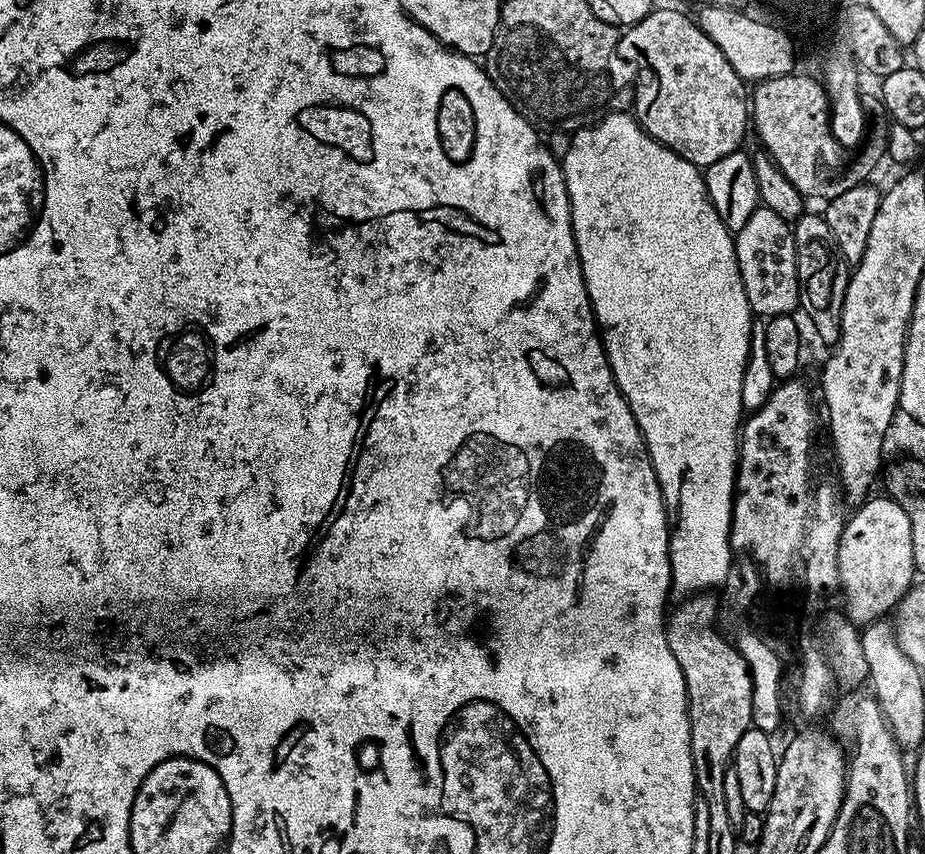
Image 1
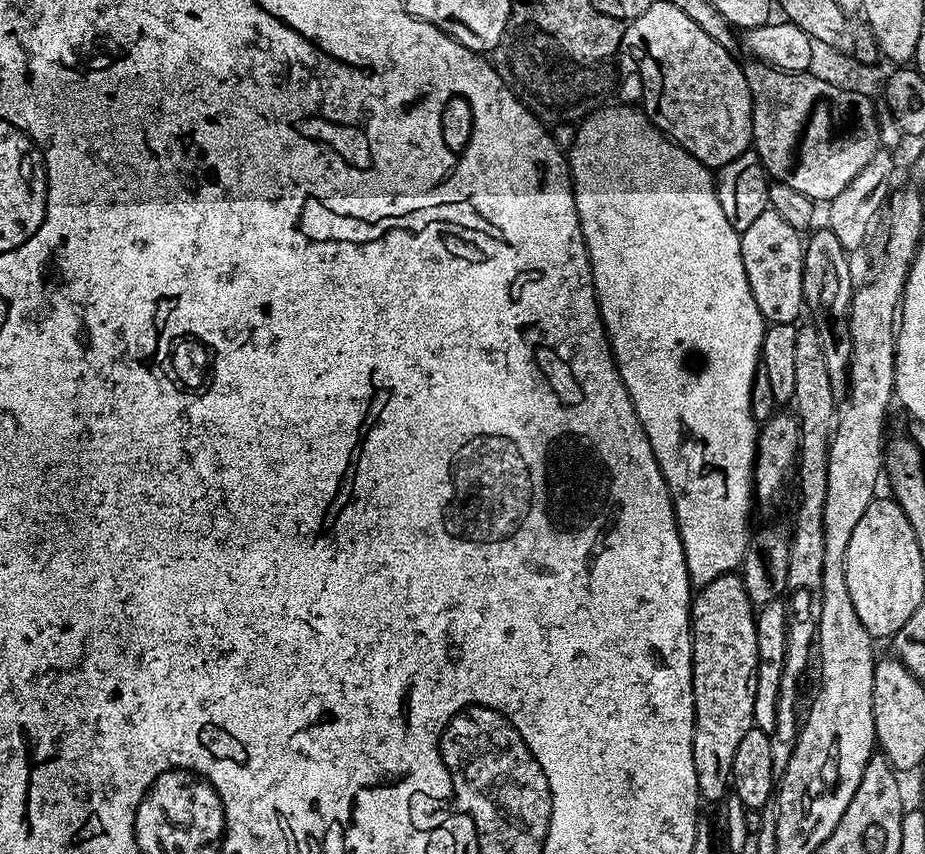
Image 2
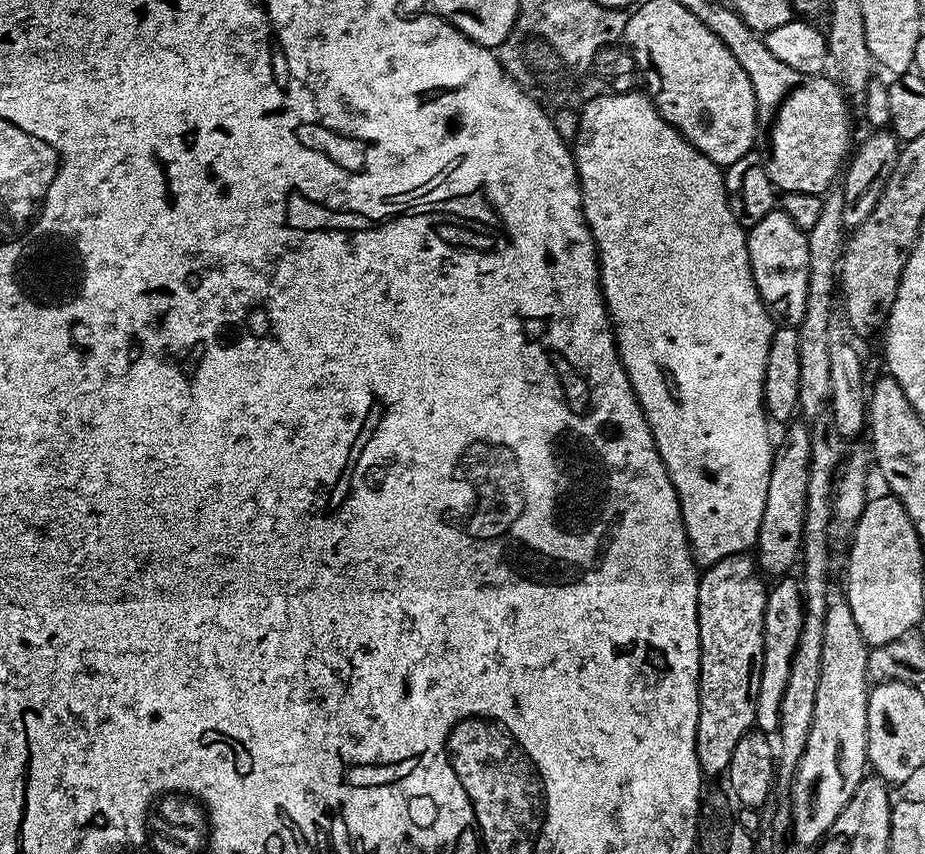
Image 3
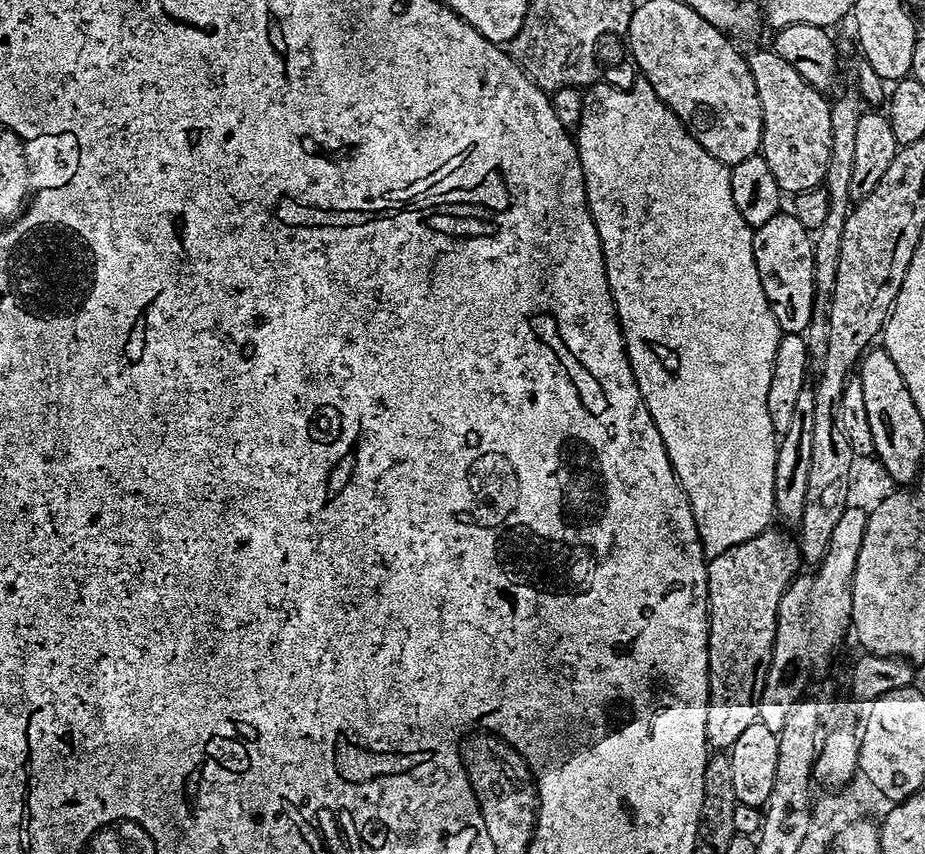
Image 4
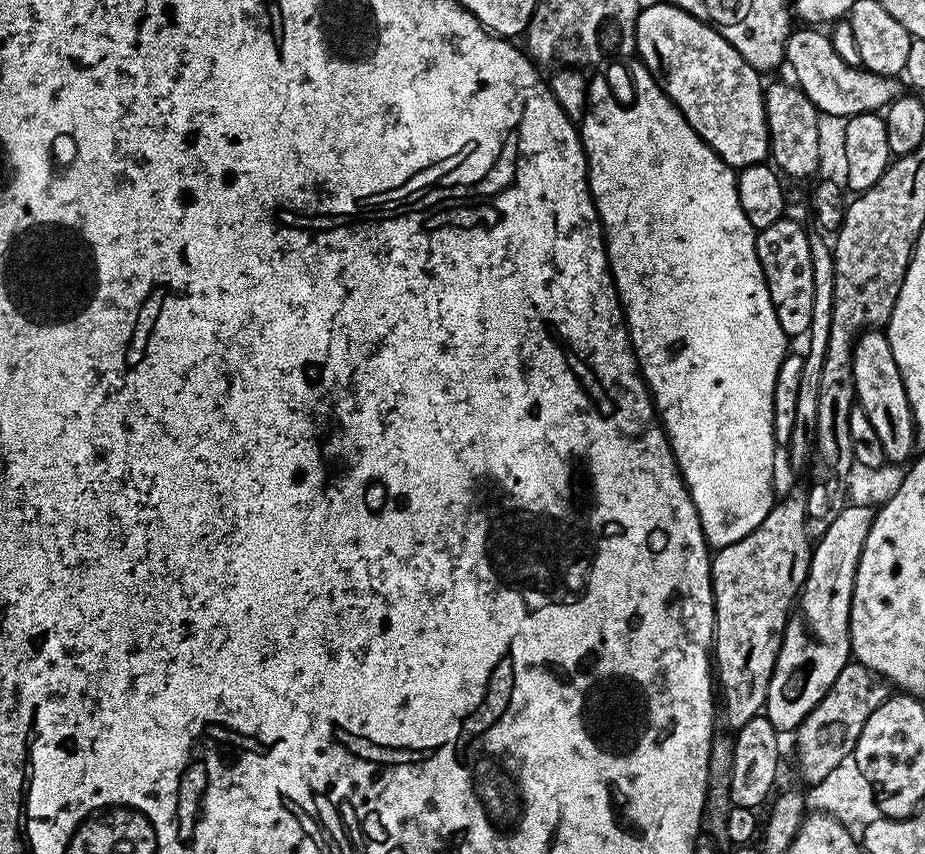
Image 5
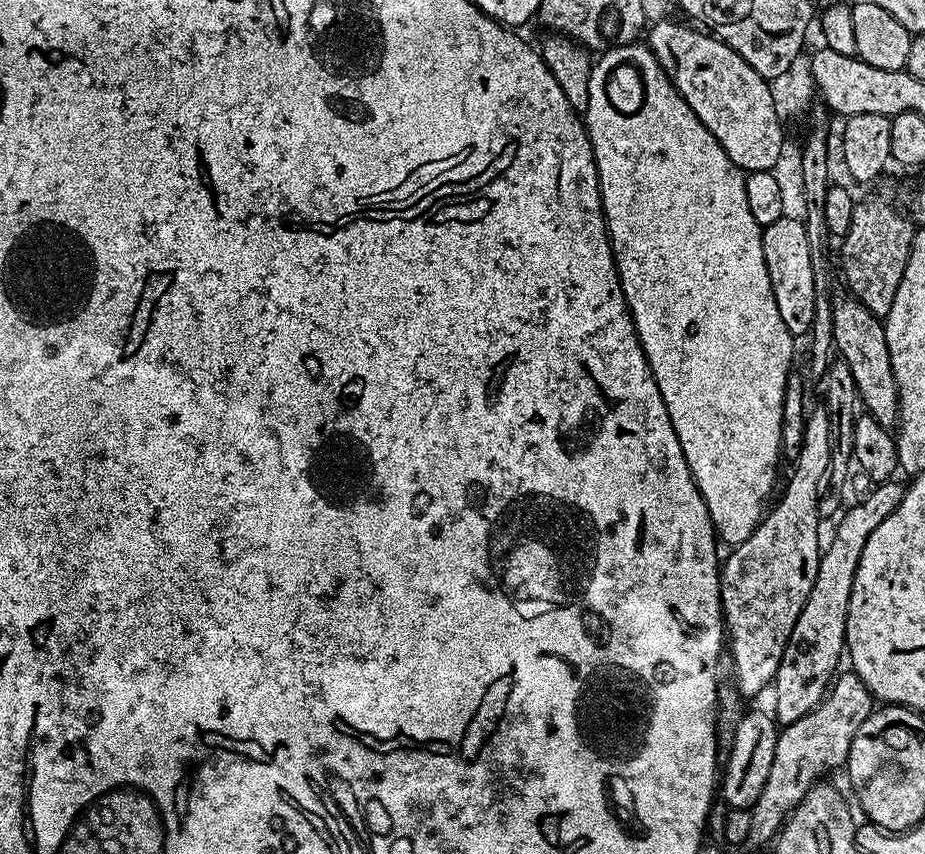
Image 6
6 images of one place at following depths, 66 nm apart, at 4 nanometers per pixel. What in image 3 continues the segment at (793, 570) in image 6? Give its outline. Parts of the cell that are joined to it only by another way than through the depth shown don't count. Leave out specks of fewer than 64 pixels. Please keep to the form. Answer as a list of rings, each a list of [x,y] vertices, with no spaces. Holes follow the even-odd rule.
[[[751,555],[727,556],[700,572],[700,709],[696,753],[705,777],[727,773],[734,746],[756,722],[756,699],[764,665],[764,611],[769,589]]]

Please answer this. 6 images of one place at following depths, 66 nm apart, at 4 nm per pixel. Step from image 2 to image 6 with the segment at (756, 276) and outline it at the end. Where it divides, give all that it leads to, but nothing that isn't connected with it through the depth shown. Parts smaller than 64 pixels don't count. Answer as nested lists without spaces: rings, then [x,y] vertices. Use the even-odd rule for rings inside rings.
[[[778,218],[762,228],[762,258],[766,258],[766,274],[770,274],[770,286],[774,290],[774,303],[786,330],[793,338],[811,333],[816,305],[816,287],[814,286],[814,262],[810,254],[810,238],[805,221],[794,218]]]

